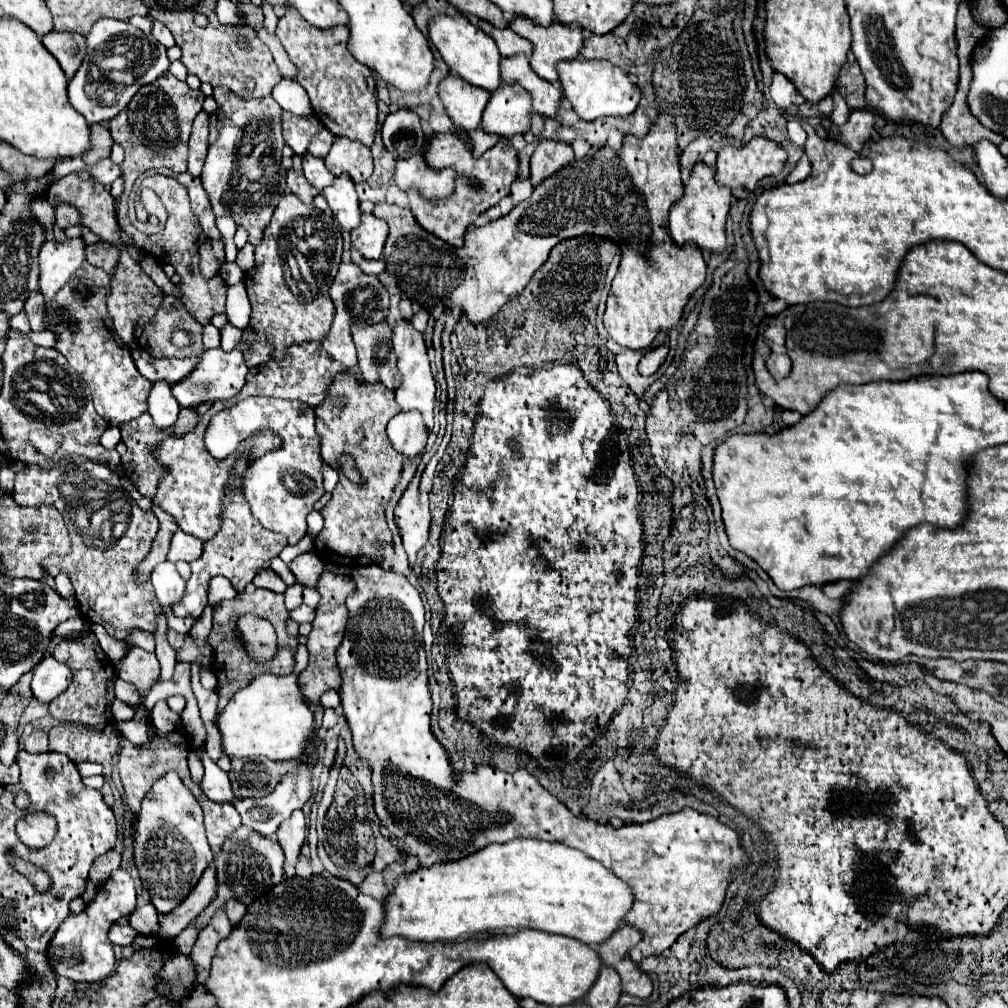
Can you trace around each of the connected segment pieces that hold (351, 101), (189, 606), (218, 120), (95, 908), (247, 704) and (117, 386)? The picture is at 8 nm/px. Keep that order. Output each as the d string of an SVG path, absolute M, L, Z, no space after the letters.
M288 9L286 15L278 21L278 29L276 35L280 39L280 43L284 45L286 53L290 55L290 61L296 65L298 73L296 73L296 81L306 89L314 115L320 117L322 125L332 131L336 137L348 137L348 139L356 139L360 143L364 143L366 147L370 147L374 143L374 135L378 129L378 109L376 109L376 81L372 77L372 71L358 63L352 53L348 51L348 27L344 25L336 25L334 29L318 29L314 25L310 25L296 9Z
M242 453L236 463L234 469L230 473L230 481L226 483L226 505L222 505L222 525L220 531L204 543L204 553L200 559L192 561L192 577L186 583L186 593L182 597L182 601L178 601L178 605L174 605L174 613L178 617L200 617L204 607L206 607L206 593L208 593L208 581L214 575L223 575L232 584L232 586L242 593L244 587L248 583L252 583L252 579L256 577L258 569L268 569L270 567L270 559L278 557L280 551L288 545L286 537L282 537L280 533L268 531L260 525L260 521L250 513L250 507L242 495L242 473L246 469L246 465L250 463L250 455Z
M214 87L218 109L210 115L208 155L202 171L202 185L210 195L216 215L230 215L236 225L248 231L248 241L258 245L270 217L286 191L286 169L282 167L284 137L280 129L282 107L272 95L244 99L226 87Z
M116 869L114 873L110 873L110 877L104 883L98 885L98 893L94 901L90 901L90 905L86 905L80 915L70 913L60 923L48 947L48 959L56 975L64 975L72 981L86 981L86 983L104 981L114 971L114 963L116 963L112 943L108 939L108 929L120 917L128 917L136 906L136 889L130 873L124 869Z
M260 675L250 685L240 689L228 705L216 715L216 727L222 737L222 753L232 757L270 757L272 761L296 759L304 753L312 733L312 711L302 701L296 687L296 675L276 677Z
M80 237L64 239L62 243L58 243L56 239L44 241L44 245L40 249L40 289L38 291L46 297L48 329L58 333L58 343L54 349L58 349L68 359L68 363L78 371L78 375L90 385L94 407L106 419L106 423L120 425L120 423L140 417L144 411L148 411L148 393L152 389L152 383L146 381L138 373L138 369L134 367L134 361L130 357L128 345L122 345L120 337L114 333L110 315L106 311L106 297L110 293L110 275L104 273L102 269L94 269L86 261L84 247L86 245Z

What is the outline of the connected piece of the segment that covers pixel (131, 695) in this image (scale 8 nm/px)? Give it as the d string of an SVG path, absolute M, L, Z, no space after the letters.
M116 679L114 681L114 695L116 695L116 699L126 701L128 705L134 705L134 707L138 705L138 699L140 699L138 691L134 689L134 685L132 683L126 683L122 679Z

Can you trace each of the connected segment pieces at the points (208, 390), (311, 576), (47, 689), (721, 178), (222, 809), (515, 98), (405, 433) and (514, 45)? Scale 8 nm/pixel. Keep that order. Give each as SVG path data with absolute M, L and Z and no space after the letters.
M208 349L202 353L198 365L190 371L190 375L186 375L184 381L178 381L172 385L172 391L180 407L196 407L200 403L224 401L240 393L240 389L244 387L246 373L248 373L248 367L244 363L244 355L238 349L232 349L230 353L222 349Z
M304 553L304 555L296 557L288 567L294 573L296 581L304 587L316 587L318 577L324 571L324 563L316 553Z
M46 655L36 667L32 677L32 693L40 703L50 703L56 695L62 695L72 681L72 671L58 663L52 655Z
M752 137L746 145L742 147L724 147L718 151L716 159L716 181L720 185L726 185L732 189L732 195L736 199L746 199L750 193L756 189L756 183L764 179L766 175L778 175L786 163L786 151L766 139L766 137Z
M200 791L200 805L204 809L208 843L212 847L220 847L226 841L226 835L240 827L238 811L230 803L212 803L202 791Z
M502 83L490 97L484 115L482 129L498 137L514 137L530 129L530 95L520 85Z
M418 411L412 413L398 413L388 421L388 439L392 445L404 453L404 457L414 457L424 451L428 429L422 421L422 415Z
M480 21L478 27L488 33L496 45L498 45L498 51L502 57L512 57L512 55L518 55L518 53L524 53L524 55L532 55L532 43L526 41L524 37L520 37L518 33L514 33L510 27L506 29L496 29L494 25L490 25L488 21Z

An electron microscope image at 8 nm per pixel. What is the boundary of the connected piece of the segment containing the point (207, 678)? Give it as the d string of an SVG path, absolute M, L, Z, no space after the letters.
M200 667L200 683L204 685L204 689L216 689L218 679L210 667Z

